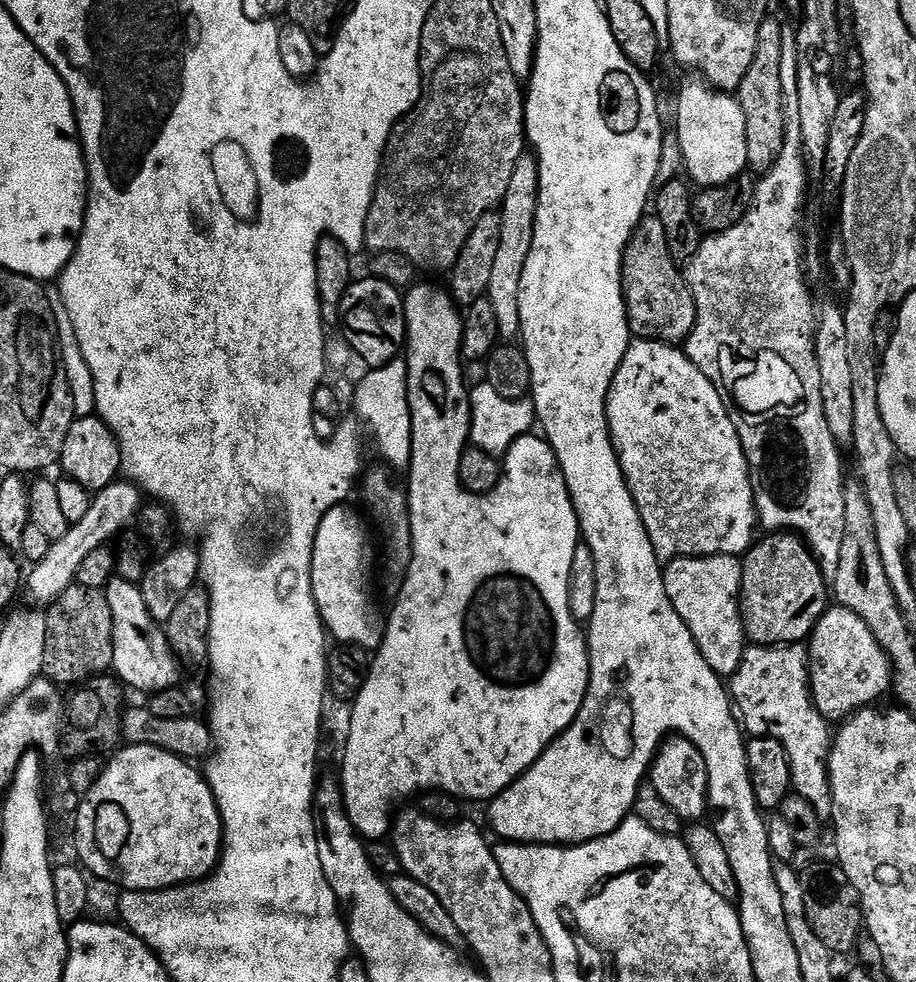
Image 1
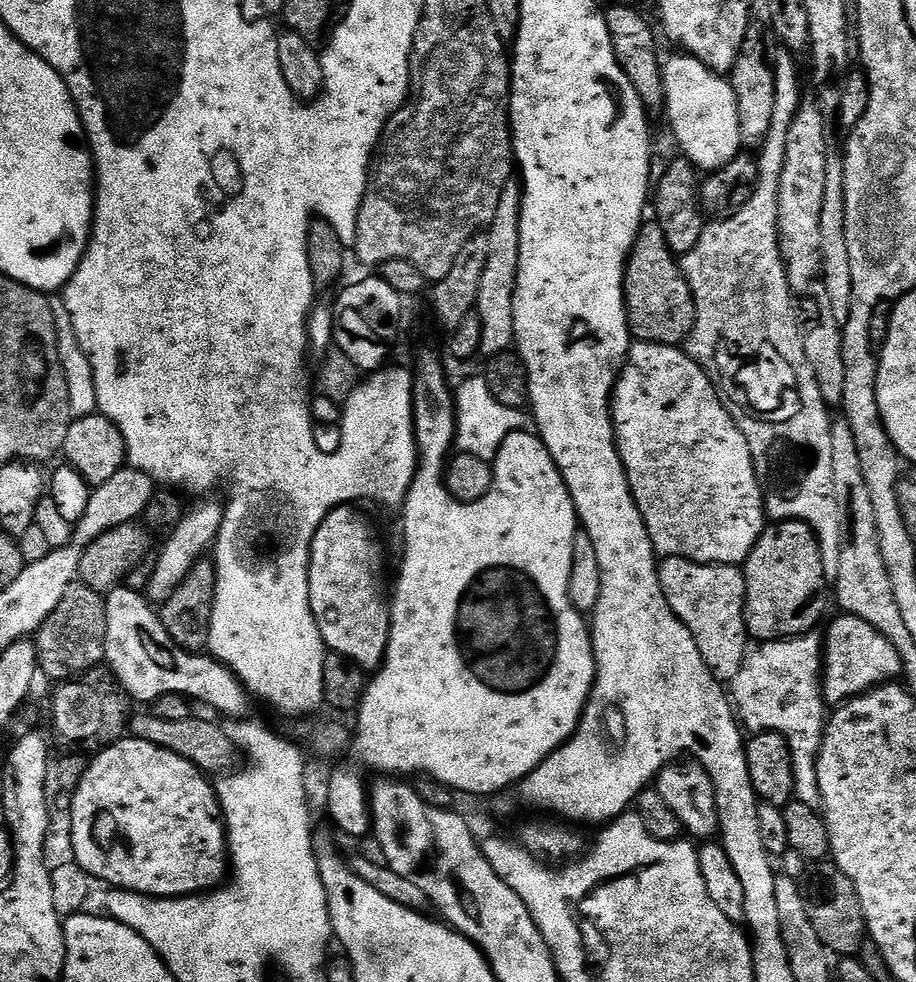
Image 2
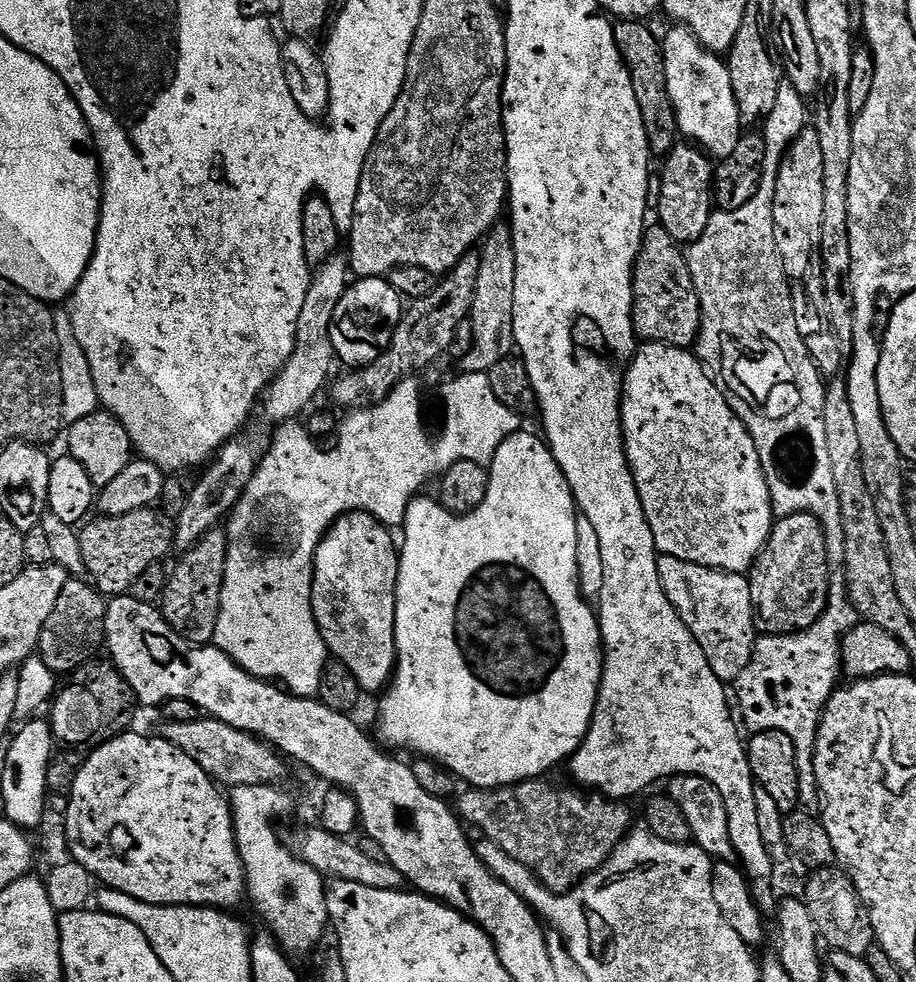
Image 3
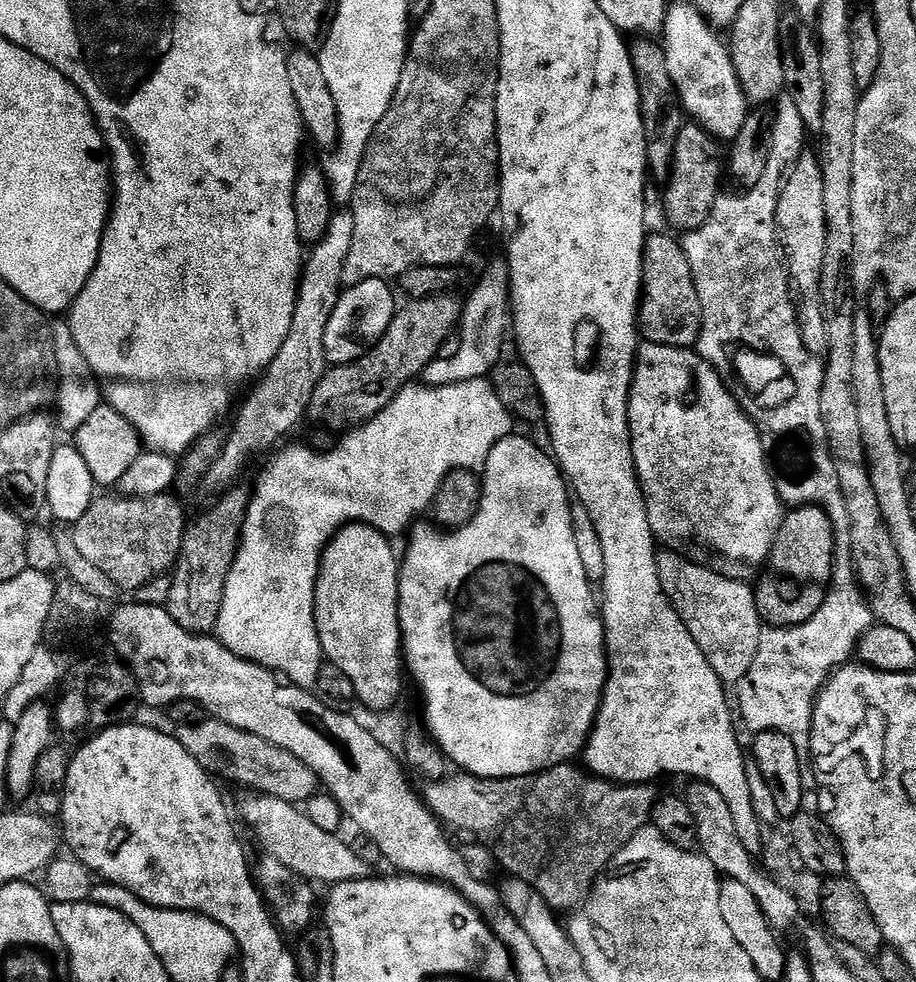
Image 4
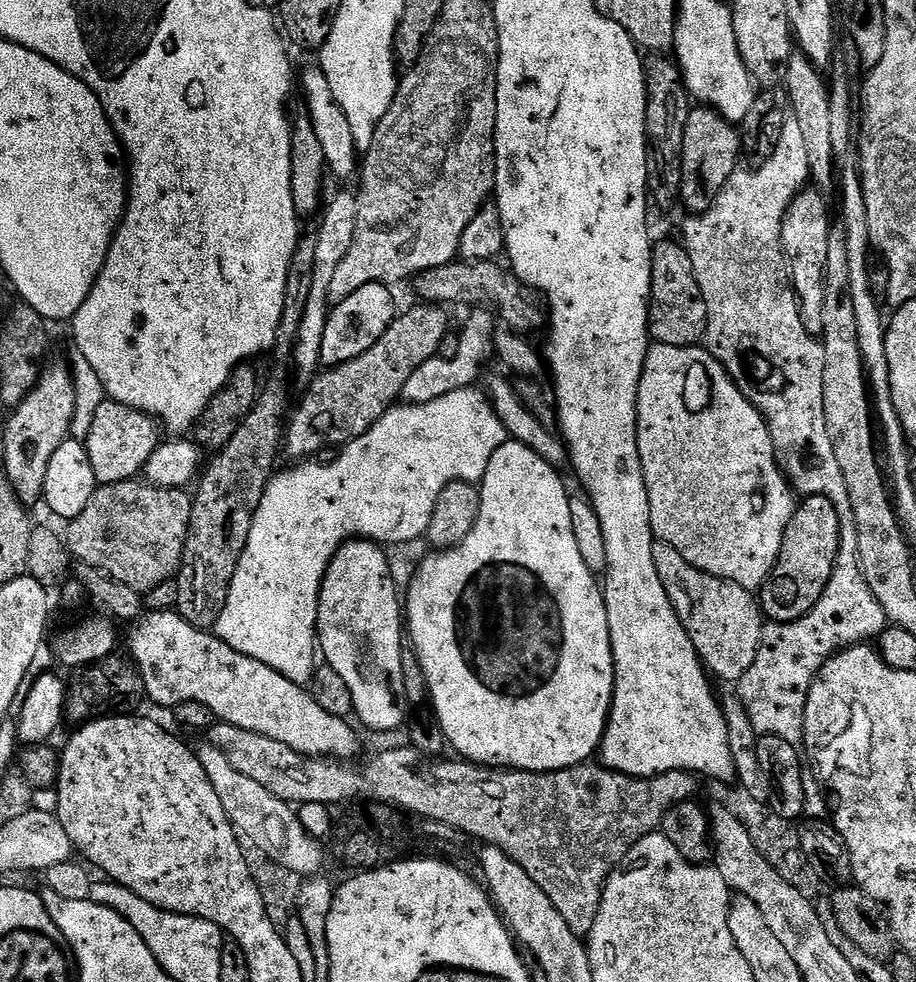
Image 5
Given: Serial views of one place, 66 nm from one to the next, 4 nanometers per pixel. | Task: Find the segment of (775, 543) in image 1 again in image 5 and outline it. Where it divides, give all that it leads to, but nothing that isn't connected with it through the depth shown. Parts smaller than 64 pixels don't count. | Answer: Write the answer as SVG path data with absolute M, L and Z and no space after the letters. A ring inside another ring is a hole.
M821 496L803 497L797 503L796 508L792 512L790 522L784 531L782 550L778 554L778 562L768 576L764 587L759 589L758 603L763 615L769 621L785 624L810 614L810 610L814 610L814 606L818 606L818 598L822 598L822 594L830 582L839 549L840 527L838 526L838 510L834 510L834 502L830 502L830 498L822 498Z

